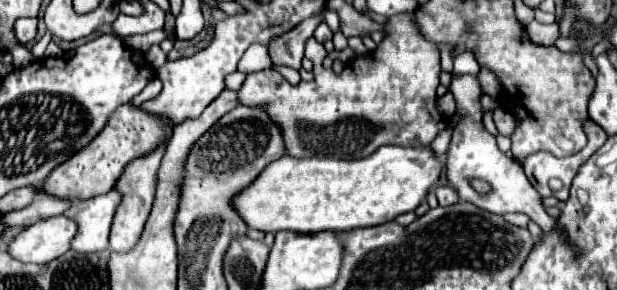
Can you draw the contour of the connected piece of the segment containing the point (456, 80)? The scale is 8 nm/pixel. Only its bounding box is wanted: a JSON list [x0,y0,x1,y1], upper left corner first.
[448,74,556,232]

